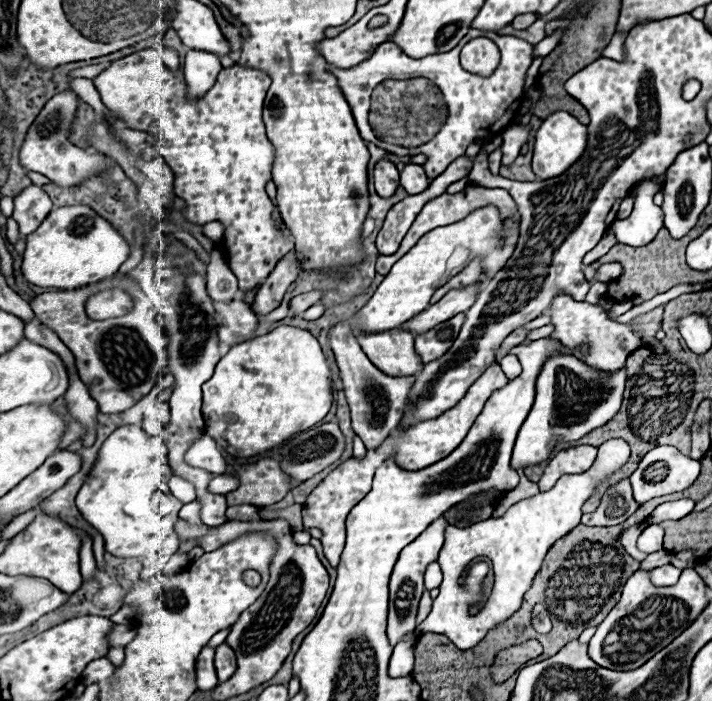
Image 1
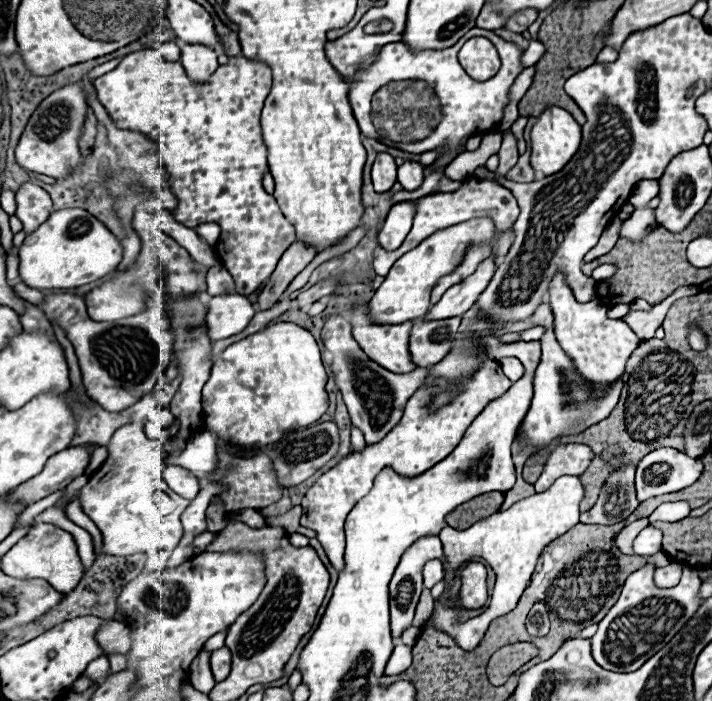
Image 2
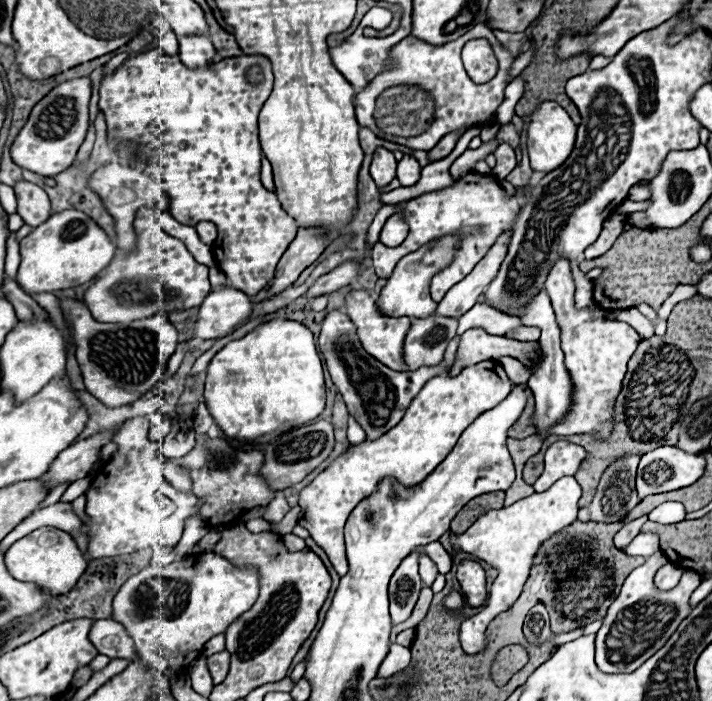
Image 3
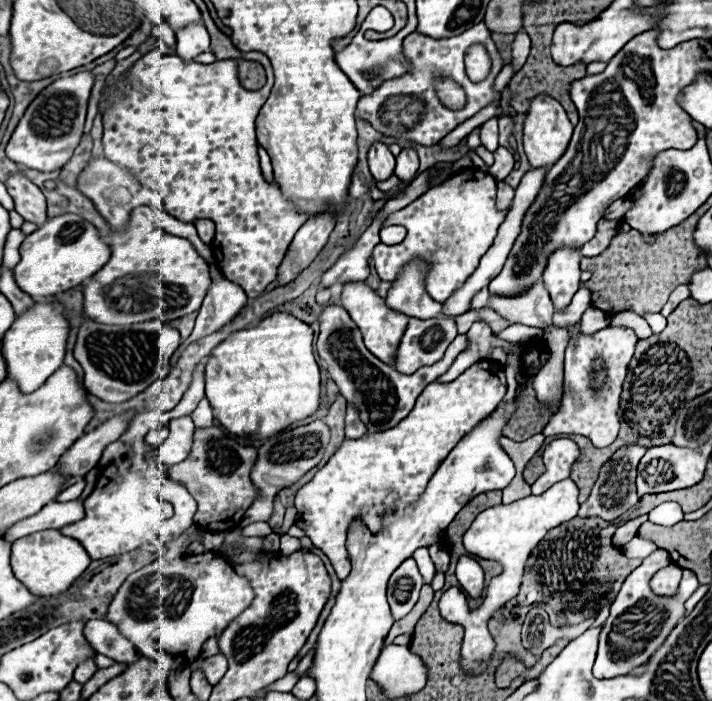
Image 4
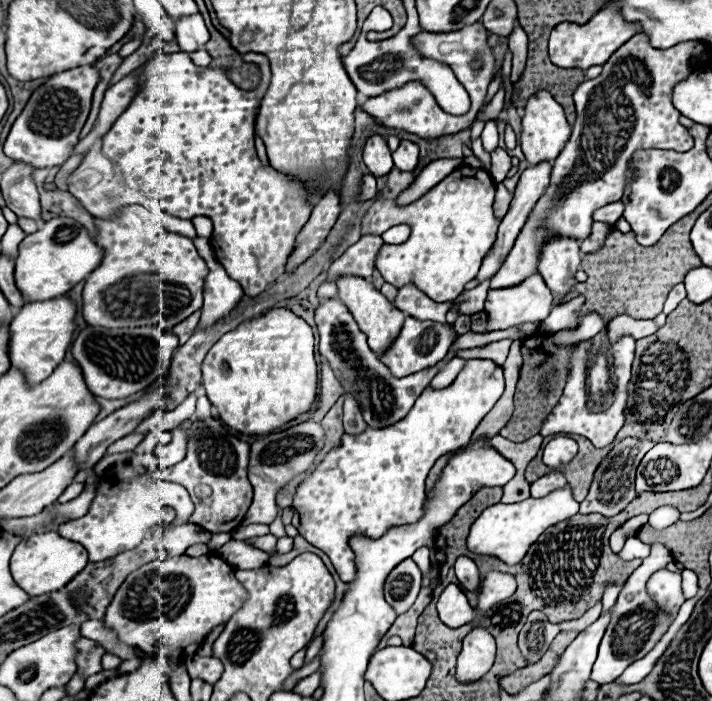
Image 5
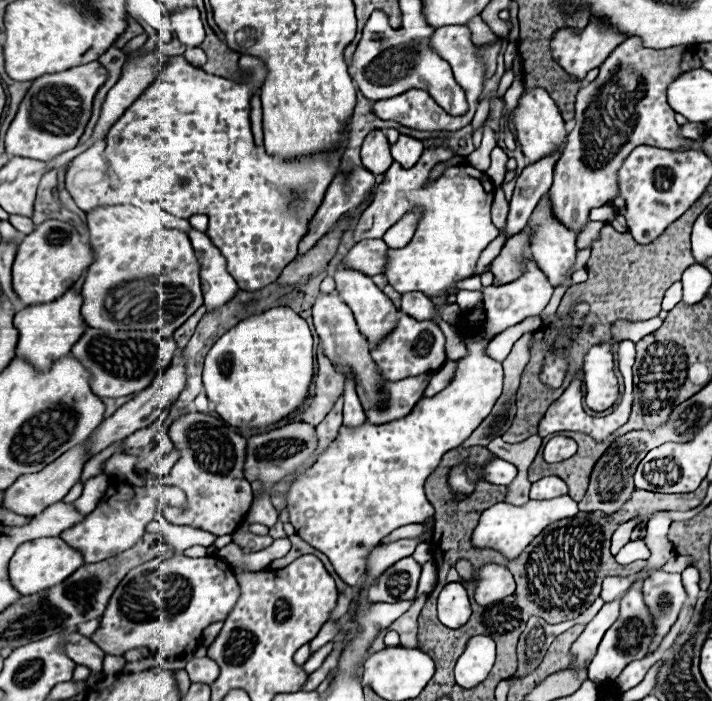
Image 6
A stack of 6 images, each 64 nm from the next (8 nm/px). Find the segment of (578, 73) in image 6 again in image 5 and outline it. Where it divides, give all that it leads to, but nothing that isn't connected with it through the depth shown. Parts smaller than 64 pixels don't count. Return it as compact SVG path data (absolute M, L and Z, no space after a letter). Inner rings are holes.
M610 4L604 10L600 10L588 24L578 26L578 24L558 24L552 30L550 36L550 58L556 66L562 68L582 68L588 70L590 66L596 64L606 64L608 58L622 46L626 44L632 36L636 36L640 32L640 24L638 22L628 22L622 18L620 6L618 4Z

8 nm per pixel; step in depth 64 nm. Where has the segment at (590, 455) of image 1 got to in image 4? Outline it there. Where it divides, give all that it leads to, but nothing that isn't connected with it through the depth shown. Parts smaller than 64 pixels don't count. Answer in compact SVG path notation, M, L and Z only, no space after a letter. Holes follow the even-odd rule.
M568 438L552 440L542 456L546 464L546 472L532 484L532 494L542 494L552 484L556 484L556 480L568 478L572 464L578 460L578 456L580 456L580 448L572 440Z

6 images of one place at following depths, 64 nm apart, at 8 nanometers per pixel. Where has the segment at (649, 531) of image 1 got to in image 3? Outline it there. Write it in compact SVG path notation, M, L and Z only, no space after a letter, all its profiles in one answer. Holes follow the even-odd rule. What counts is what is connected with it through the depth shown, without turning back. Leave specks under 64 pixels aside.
M640 532L626 548L626 554L632 554L632 556L652 556L660 550L660 538L658 534L652 534L652 532Z

